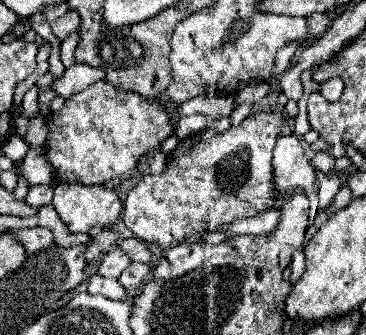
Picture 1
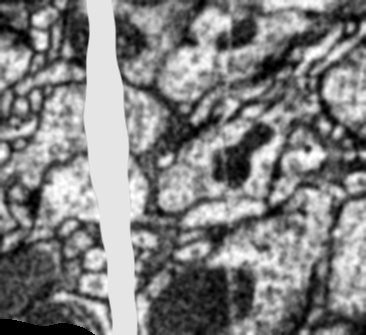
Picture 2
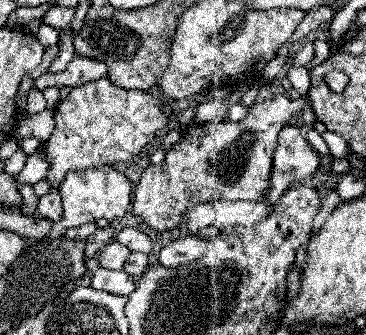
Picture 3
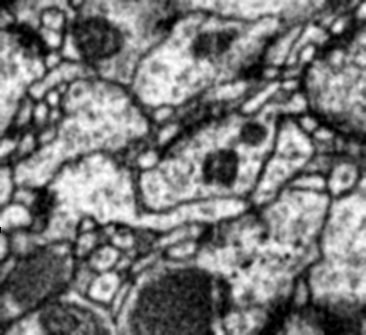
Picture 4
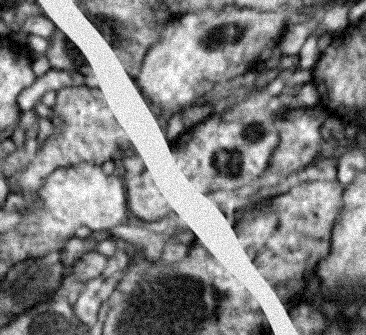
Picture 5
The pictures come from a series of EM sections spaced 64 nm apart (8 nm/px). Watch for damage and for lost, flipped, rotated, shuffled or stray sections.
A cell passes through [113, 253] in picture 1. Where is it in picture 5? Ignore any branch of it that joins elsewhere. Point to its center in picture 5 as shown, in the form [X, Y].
[90, 265]

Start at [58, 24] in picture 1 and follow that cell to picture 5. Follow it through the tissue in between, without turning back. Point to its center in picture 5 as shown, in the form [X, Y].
[37, 24]

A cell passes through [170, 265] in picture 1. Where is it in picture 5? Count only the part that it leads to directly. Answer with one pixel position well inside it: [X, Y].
[173, 250]

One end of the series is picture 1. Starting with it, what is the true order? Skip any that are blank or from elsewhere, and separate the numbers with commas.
1, 3, 2, 4, 5

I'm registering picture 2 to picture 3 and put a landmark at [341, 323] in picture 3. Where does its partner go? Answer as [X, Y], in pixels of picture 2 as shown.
[365, 322]

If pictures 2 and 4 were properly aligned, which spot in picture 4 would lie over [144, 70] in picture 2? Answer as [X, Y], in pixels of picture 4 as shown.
[128, 71]

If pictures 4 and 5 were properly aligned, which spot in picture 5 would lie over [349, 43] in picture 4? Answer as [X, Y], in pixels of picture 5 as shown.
[365, 31]

